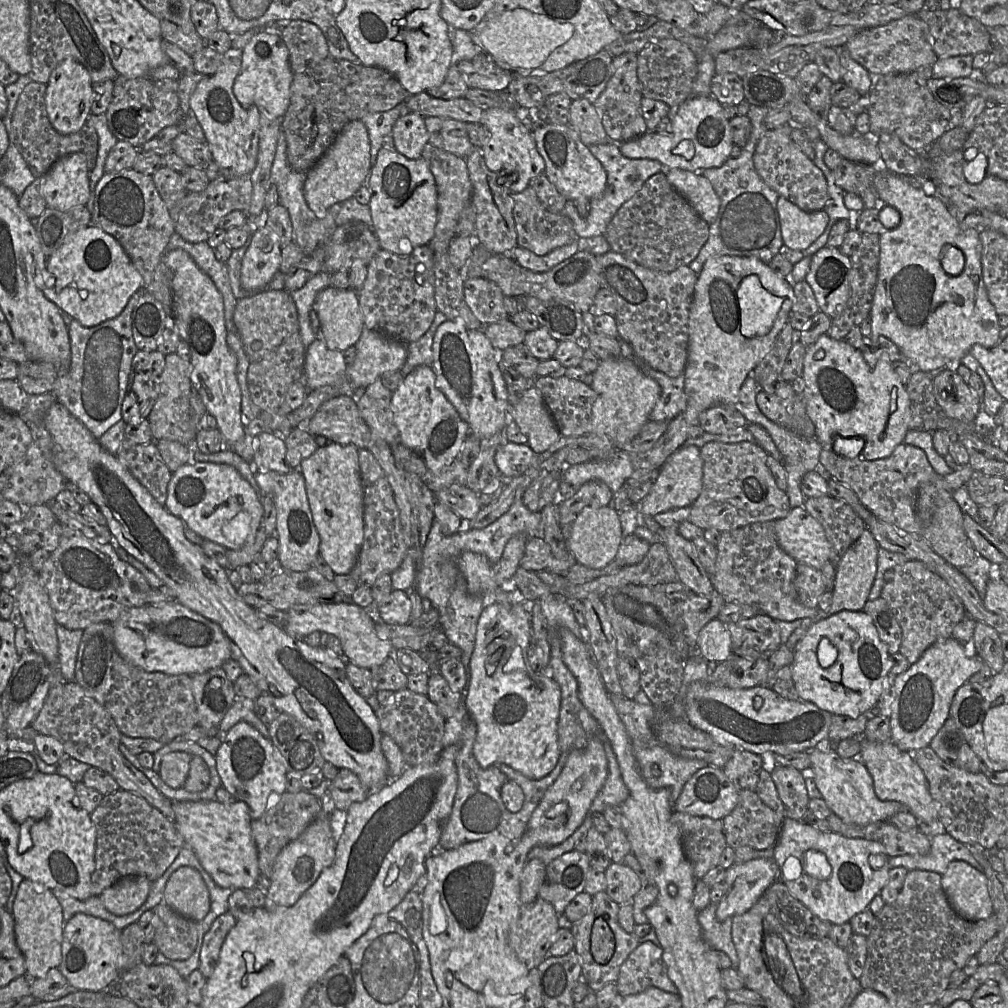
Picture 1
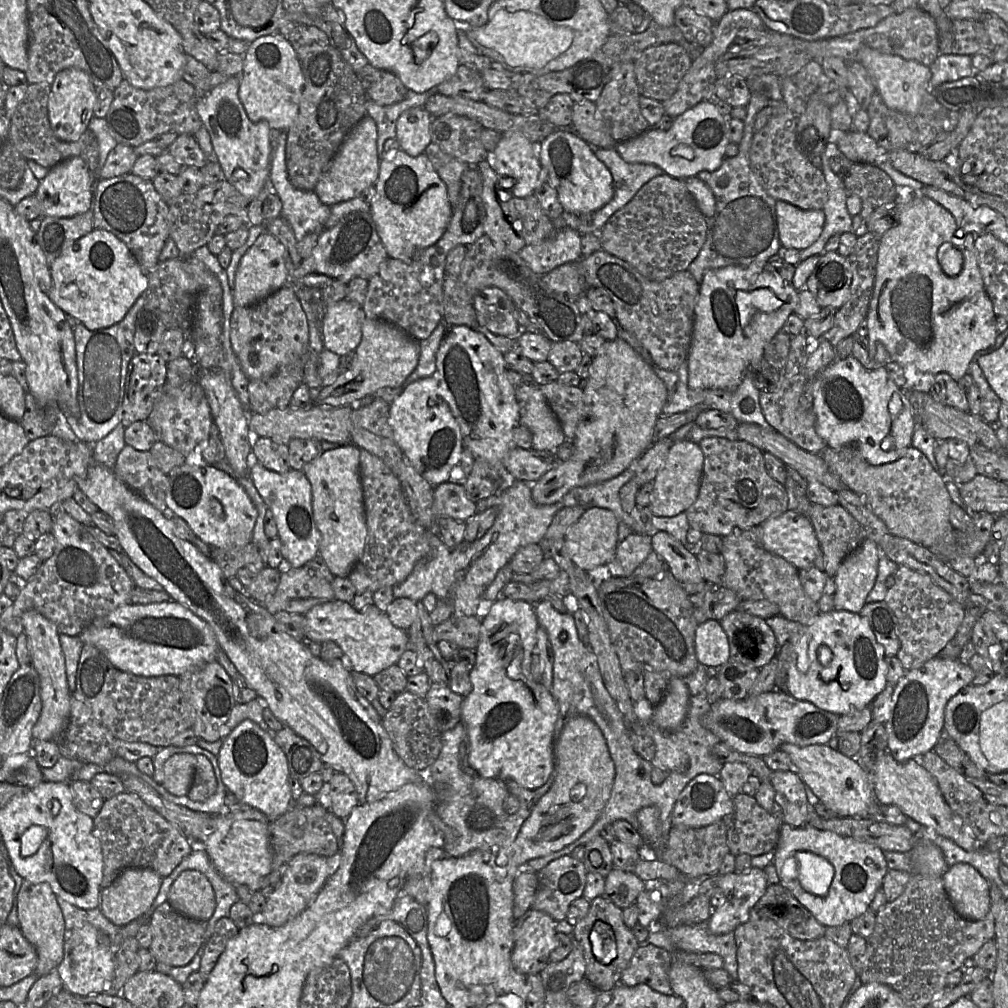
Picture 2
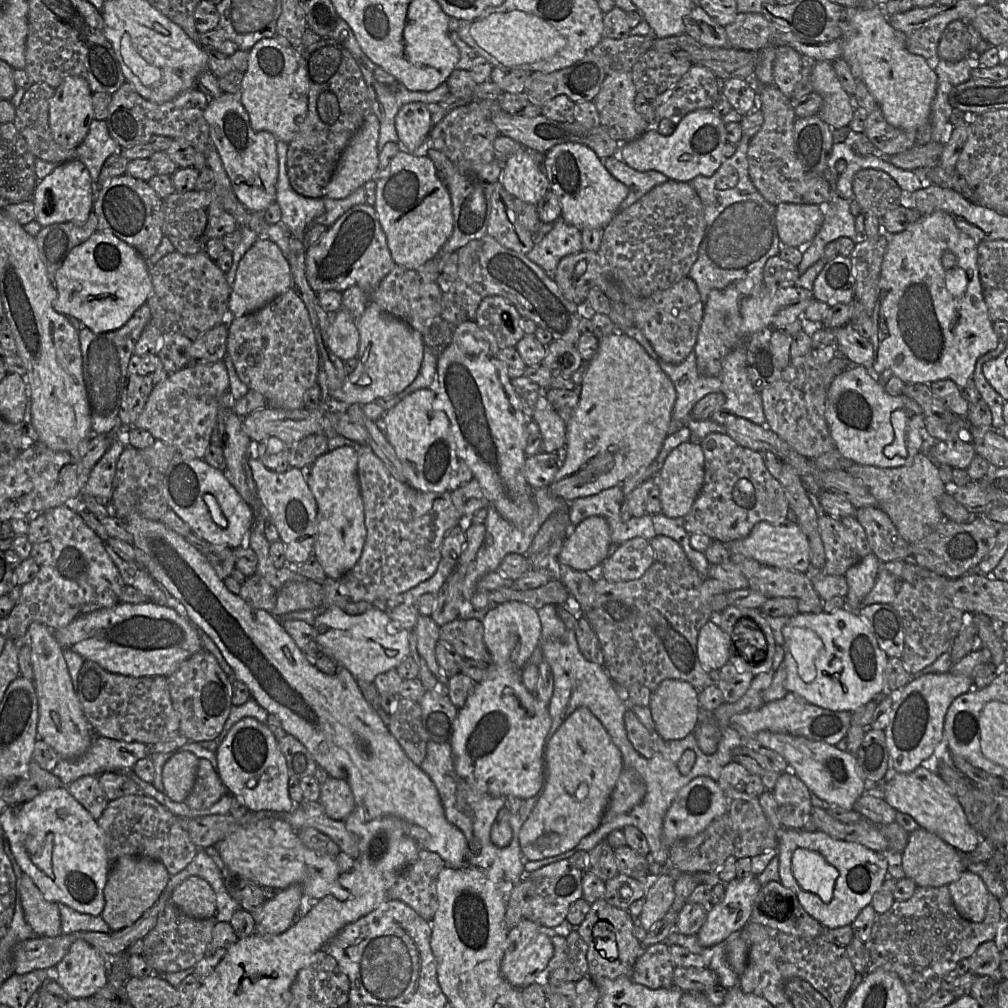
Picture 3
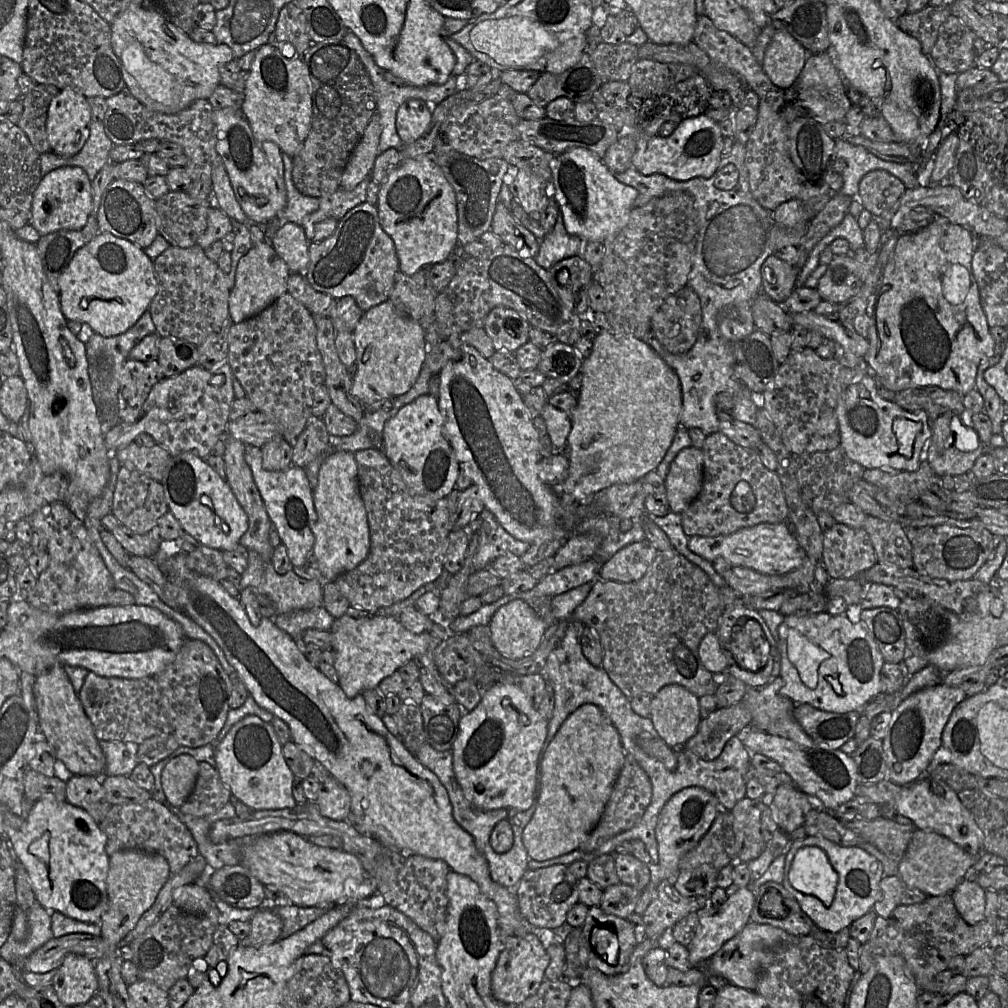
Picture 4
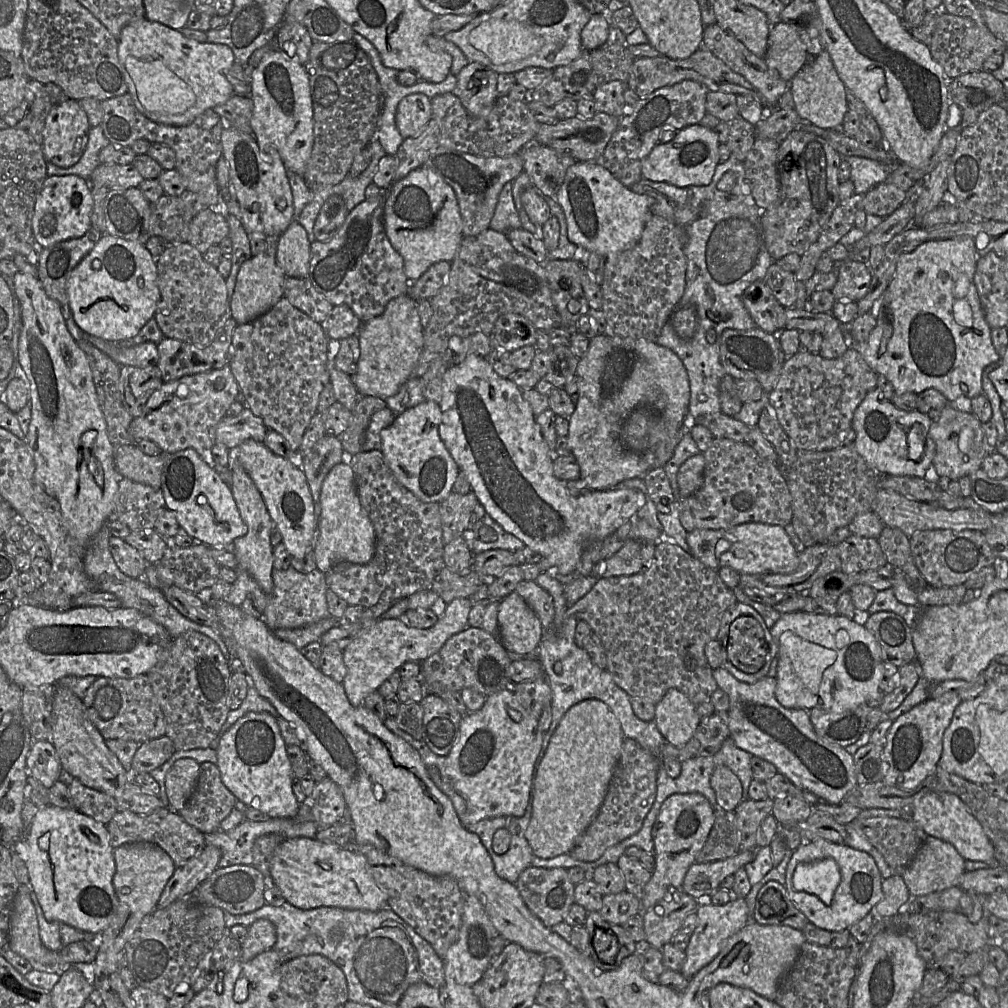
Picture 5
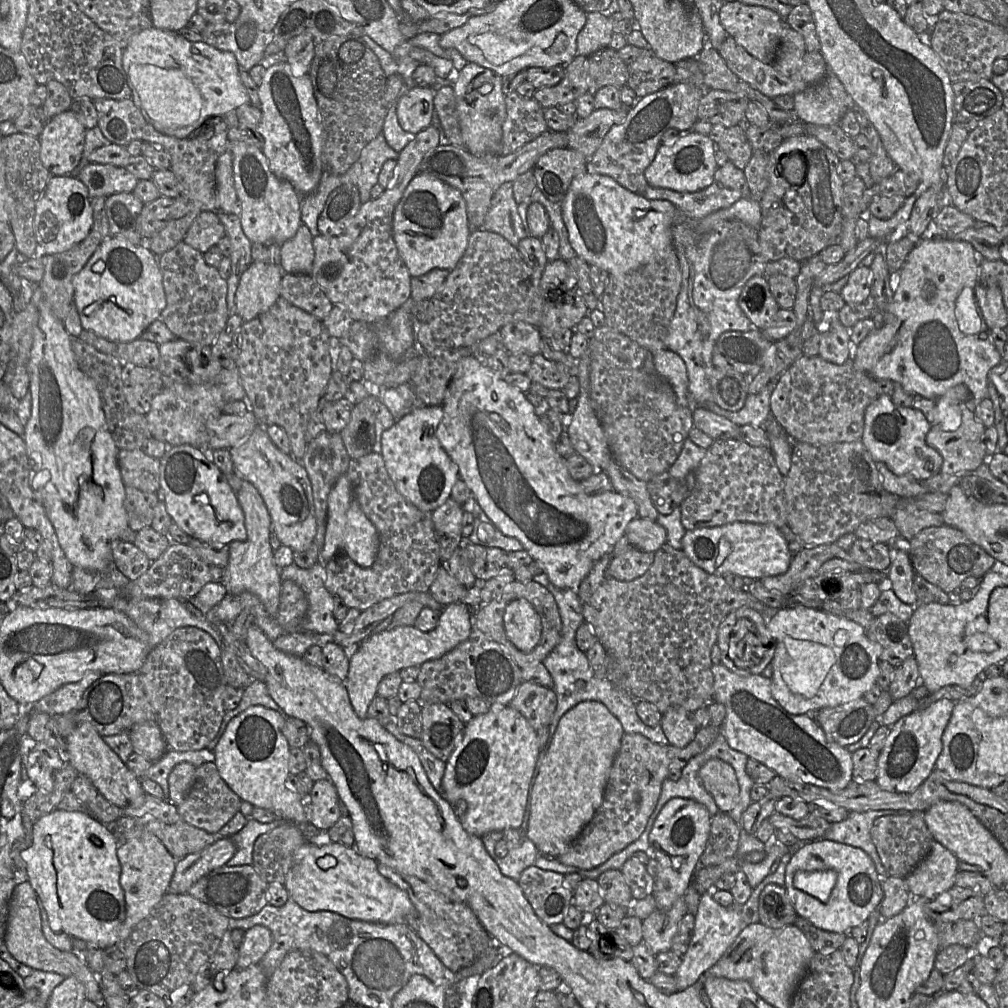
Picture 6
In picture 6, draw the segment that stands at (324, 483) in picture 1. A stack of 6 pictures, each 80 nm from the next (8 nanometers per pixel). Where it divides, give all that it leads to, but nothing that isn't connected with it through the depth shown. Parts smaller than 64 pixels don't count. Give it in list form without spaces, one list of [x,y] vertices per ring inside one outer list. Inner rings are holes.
[[[346,474],[341,475],[328,495],[325,540],[319,551],[319,562],[326,565],[337,555],[347,555],[363,568],[372,566],[379,549],[379,535],[374,524],[360,508]]]

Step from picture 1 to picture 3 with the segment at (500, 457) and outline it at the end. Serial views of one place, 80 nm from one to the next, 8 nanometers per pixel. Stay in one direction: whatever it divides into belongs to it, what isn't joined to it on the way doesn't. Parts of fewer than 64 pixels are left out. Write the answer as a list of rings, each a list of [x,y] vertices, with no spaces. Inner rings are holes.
[[[541,451],[528,456],[524,463],[524,476],[532,488],[548,487],[562,463],[556,452]]]

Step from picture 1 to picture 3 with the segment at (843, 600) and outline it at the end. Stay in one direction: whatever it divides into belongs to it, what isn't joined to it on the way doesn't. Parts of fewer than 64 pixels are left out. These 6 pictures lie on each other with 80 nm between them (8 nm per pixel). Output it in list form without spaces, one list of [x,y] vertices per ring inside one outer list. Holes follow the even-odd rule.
[[[872,552],[846,571],[844,574],[848,584],[848,592],[845,596],[846,608],[858,610],[862,607],[863,599],[875,584],[880,563]]]

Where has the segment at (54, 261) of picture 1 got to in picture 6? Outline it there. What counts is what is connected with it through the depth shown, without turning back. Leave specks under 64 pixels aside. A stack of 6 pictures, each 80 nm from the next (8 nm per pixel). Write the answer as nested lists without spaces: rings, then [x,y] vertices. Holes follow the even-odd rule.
[[[125,238],[104,239],[86,265],[73,277],[73,304],[82,328],[112,342],[131,342],[160,315],[166,306],[163,277],[158,258],[148,248]],[[102,260],[105,270],[95,273],[92,266]]]

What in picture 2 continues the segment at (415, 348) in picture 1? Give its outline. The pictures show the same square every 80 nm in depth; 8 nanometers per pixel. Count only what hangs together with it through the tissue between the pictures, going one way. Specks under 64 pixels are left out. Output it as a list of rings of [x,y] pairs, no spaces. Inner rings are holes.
[[[441,321],[428,338],[418,342],[418,364],[401,385],[404,389],[414,381],[434,374],[436,370],[436,353],[446,335],[448,327],[444,321]]]

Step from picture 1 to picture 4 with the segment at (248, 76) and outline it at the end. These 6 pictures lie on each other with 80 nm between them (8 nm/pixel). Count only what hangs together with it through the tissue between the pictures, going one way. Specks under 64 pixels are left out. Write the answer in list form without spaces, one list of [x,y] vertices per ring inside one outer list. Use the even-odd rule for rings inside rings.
[[[267,43],[257,49],[241,110],[257,141],[272,141],[292,158],[302,149],[311,130],[312,97],[305,64],[298,57],[287,58],[282,54],[285,43]]]

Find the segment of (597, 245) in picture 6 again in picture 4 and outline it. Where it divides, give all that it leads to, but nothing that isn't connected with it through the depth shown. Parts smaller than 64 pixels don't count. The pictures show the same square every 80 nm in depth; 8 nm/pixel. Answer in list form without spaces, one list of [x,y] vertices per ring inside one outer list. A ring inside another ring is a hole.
[[[581,147],[569,149],[555,156],[551,172],[550,195],[562,212],[569,234],[604,242],[626,226],[638,191],[618,181],[597,154]]]

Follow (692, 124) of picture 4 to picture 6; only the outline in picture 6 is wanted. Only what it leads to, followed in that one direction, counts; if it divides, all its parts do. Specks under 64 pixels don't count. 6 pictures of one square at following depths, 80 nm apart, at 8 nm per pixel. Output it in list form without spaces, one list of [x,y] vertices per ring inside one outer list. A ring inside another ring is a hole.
[[[688,131],[673,146],[660,145],[655,158],[645,169],[648,185],[677,192],[697,192],[710,186],[717,169],[716,143],[708,135]]]

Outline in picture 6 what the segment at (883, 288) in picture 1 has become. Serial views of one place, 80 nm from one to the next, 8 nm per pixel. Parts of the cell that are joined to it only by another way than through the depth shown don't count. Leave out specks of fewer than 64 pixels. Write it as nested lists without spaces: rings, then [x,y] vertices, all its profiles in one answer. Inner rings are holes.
[[[945,237],[931,239],[922,238],[919,243],[907,255],[898,275],[898,286],[894,291],[892,301],[883,313],[882,326],[873,330],[858,346],[853,346],[852,359],[857,368],[865,371],[875,379],[889,379],[900,383],[903,389],[913,395],[921,395],[925,398],[937,400],[949,389],[964,384],[968,388],[967,402],[965,406],[975,412],[976,406],[985,398],[989,398],[988,380],[989,371],[999,365],[1002,357],[990,339],[990,329],[982,317],[975,297],[975,286],[979,281],[979,266],[982,259],[974,247],[966,241],[952,240]]]

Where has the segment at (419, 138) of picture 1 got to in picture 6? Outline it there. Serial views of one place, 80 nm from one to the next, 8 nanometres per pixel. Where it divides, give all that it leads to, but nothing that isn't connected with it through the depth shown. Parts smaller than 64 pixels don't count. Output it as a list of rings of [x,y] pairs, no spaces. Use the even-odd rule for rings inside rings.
[[[414,86],[396,101],[396,114],[402,129],[416,135],[435,123],[435,90],[432,87]]]

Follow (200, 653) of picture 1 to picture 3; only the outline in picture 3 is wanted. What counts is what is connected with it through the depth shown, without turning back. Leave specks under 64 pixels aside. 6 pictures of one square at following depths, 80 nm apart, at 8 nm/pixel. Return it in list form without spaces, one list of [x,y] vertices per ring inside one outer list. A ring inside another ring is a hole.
[[[151,601],[139,604],[118,603],[110,608],[80,615],[67,626],[54,630],[54,636],[63,649],[71,649],[108,672],[132,677],[169,677],[185,660],[202,649],[198,630],[189,619],[181,617],[170,607]]]

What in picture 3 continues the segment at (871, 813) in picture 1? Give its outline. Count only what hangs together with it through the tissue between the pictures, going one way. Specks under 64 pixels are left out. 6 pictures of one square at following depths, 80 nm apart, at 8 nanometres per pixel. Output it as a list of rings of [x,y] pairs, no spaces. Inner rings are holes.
[[[760,731],[755,736],[761,746],[780,754],[793,772],[810,792],[829,805],[852,810],[856,800],[865,793],[866,782],[858,774],[858,763],[854,755],[821,741],[809,740],[788,733]]]

